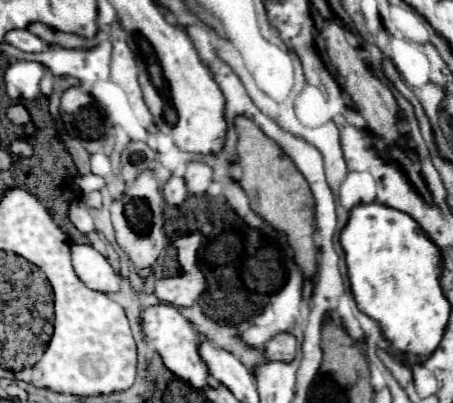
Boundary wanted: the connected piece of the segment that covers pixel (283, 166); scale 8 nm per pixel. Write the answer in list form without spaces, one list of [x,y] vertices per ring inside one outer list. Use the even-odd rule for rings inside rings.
[[[235,117],[237,127],[237,163],[243,169],[241,187],[251,199],[251,207],[257,215],[261,215],[271,227],[277,231],[287,233],[289,245],[295,251],[295,261],[301,267],[305,277],[317,275],[317,261],[315,261],[315,211],[313,211],[313,195],[309,191],[307,181],[295,169],[291,159],[281,151],[281,147],[269,139],[253,121],[247,117]]]

